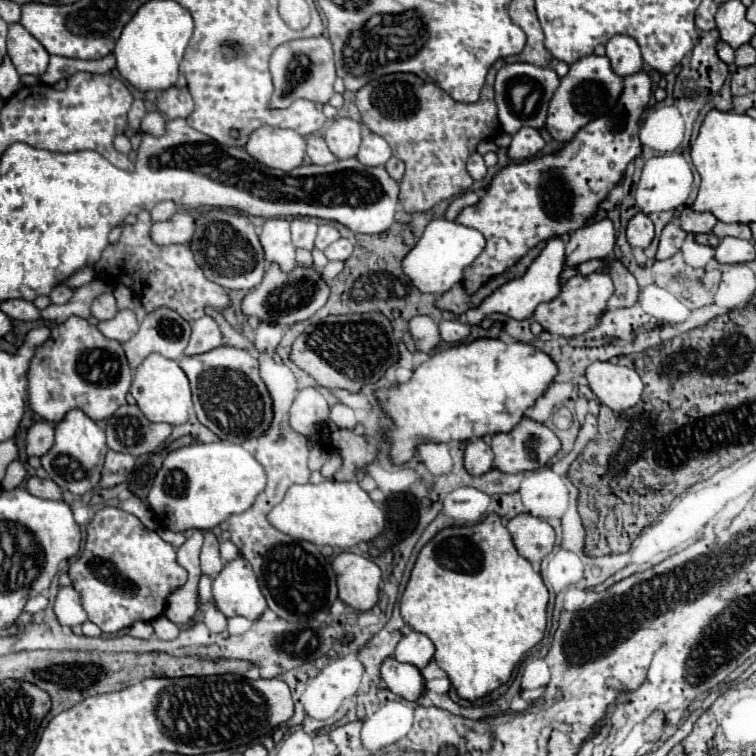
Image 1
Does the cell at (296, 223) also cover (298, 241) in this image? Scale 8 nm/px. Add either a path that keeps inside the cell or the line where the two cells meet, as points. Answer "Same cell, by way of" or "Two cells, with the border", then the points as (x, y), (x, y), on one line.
Same cell, by way of (296, 232)

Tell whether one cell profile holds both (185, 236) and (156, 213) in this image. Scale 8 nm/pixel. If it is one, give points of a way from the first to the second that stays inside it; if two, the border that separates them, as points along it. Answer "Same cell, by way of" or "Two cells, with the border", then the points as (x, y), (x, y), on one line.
Two cells, with the border (152, 222), (169, 221), (169, 218), (172, 218), (173, 214), (176, 214), (180, 209)

